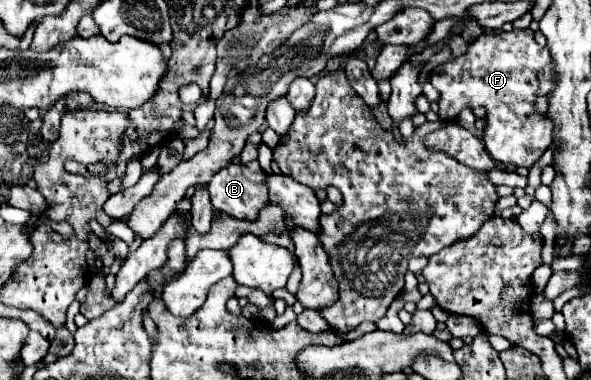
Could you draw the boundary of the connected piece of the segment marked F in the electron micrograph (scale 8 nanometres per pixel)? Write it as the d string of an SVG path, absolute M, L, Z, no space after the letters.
M514 28L500 35L478 37L464 55L442 63L428 77L440 91L440 119L452 121L464 107L484 107L484 145L490 157L520 167L532 167L540 153L552 143L554 121L536 113L536 93L540 89L538 71L551 61L550 51L538 47L530 29Z

